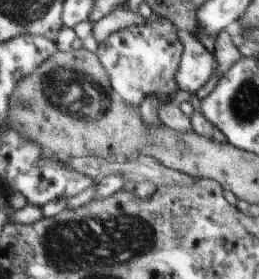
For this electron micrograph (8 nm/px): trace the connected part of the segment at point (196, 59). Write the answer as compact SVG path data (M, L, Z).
M175 29L183 45L183 55L174 77L175 85L192 95L212 77L217 62L214 54L210 54L196 36L185 30Z

